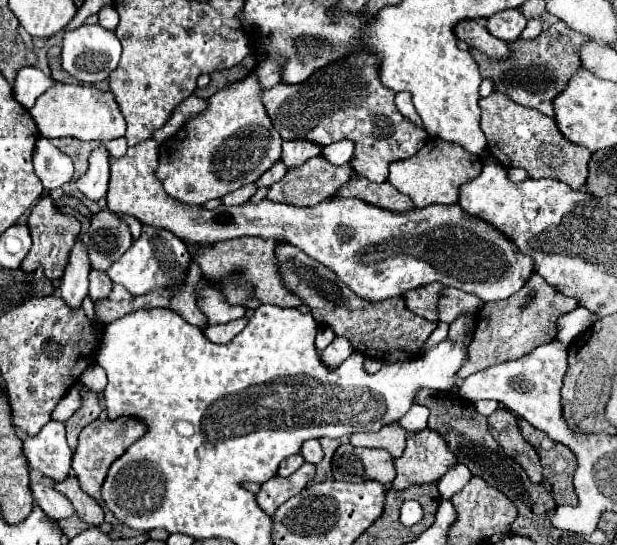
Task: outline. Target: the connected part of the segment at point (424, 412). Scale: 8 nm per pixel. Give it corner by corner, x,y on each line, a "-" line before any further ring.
414,405
414,407
400,419
400,425
402,425
408,433
416,433
416,431
420,431
420,429
426,427
428,415
430,415
430,409
428,409
426,405

